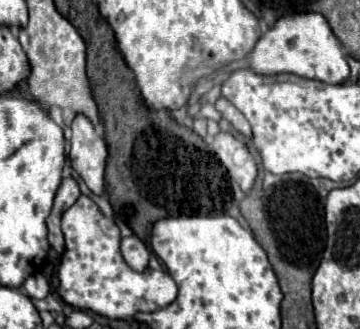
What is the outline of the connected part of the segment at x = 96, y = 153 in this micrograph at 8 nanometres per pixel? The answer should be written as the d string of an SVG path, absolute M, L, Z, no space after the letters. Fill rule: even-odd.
M83 115L73 119L73 139L69 149L71 167L79 173L91 193L103 195L105 193L105 159L107 159L107 145L95 133L91 121Z

